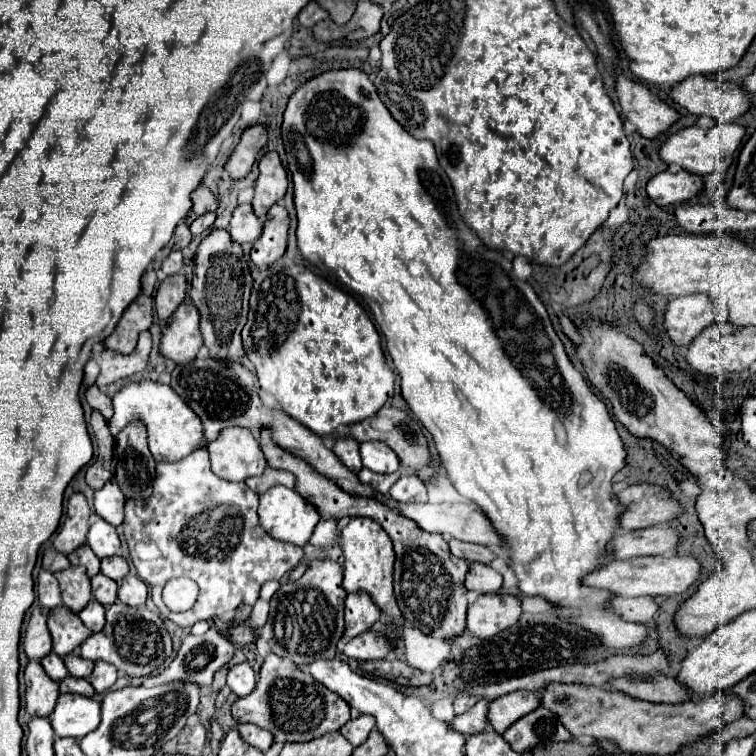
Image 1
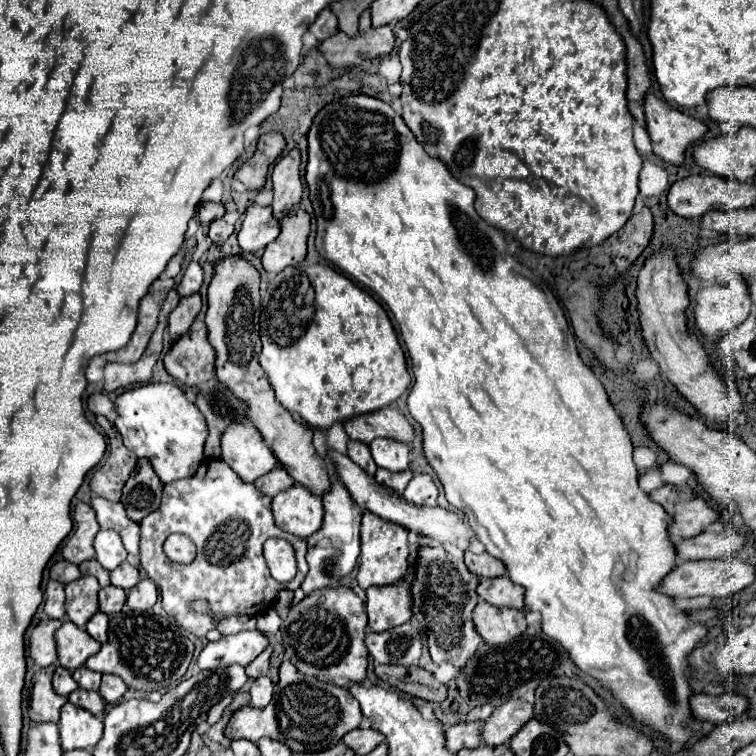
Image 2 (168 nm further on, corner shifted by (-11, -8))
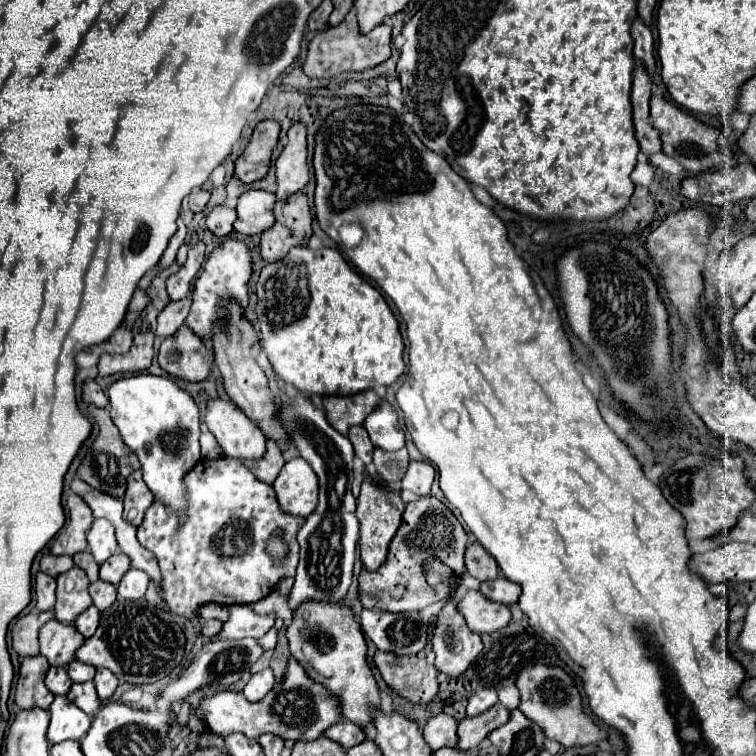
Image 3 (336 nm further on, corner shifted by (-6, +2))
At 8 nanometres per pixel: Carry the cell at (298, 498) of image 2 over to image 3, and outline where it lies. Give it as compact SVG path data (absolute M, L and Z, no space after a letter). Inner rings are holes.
M301 457L285 463L273 487L283 511L301 517L309 517L315 511L319 497L317 475Z

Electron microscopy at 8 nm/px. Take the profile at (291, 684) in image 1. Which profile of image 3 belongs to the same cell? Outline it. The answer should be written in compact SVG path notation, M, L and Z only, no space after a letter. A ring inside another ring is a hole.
M289 659L287 673L281 683L259 703L251 703L245 699L243 693L235 691L219 691L211 697L201 699L199 707L195 709L197 717L205 721L211 733L227 737L231 733L243 733L249 739L257 739L265 733L273 733L285 741L315 741L323 735L323 731L337 721L341 721L341 707L339 701L327 693L327 689L307 677L303 667Z

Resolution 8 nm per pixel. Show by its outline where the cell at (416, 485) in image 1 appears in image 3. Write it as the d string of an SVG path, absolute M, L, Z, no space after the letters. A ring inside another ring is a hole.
M411 461L401 481L401 489L409 489L415 495L427 495L435 477L435 469L427 461Z

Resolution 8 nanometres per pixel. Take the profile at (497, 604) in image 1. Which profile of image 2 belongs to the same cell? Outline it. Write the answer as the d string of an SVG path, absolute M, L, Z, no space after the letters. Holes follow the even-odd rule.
M480 601L474 609L474 625L488 645L500 645L514 641L514 637L526 631L526 617L520 609L494 607Z

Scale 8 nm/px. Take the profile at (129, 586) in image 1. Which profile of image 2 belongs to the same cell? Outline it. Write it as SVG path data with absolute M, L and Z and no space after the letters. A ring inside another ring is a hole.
M142 579L138 585L134 585L128 591L128 601L126 605L132 611L152 611L154 603L158 599L158 589L150 579Z

